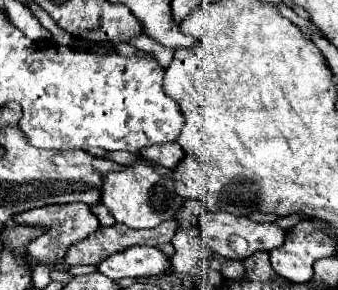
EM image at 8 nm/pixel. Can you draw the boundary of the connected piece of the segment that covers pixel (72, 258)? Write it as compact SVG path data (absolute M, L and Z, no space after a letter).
M165 221L153 229L135 231L125 225L111 225L111 227L99 227L97 233L91 233L87 239L79 241L69 249L65 255L67 267L75 265L99 265L103 259L107 259L113 253L121 253L127 247L133 245L163 245L173 239L177 233L179 223Z

